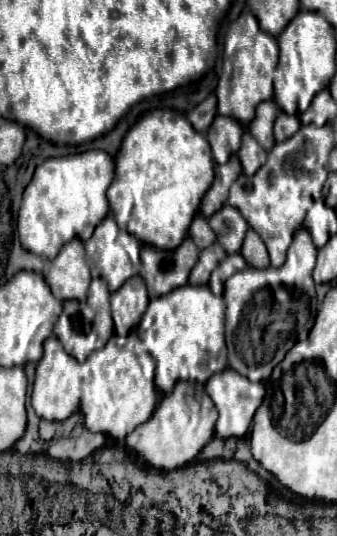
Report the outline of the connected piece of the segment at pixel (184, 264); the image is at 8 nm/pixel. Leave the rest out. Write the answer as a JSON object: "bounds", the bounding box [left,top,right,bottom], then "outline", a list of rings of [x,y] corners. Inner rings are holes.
{"bounds":[140,238,200,298],"outline":[[[186,238],[180,248],[172,252],[156,250],[154,246],[142,246],[140,276],[148,286],[150,298],[168,294],[170,290],[188,284],[188,276],[198,260],[198,254],[200,250],[190,238]]]}

